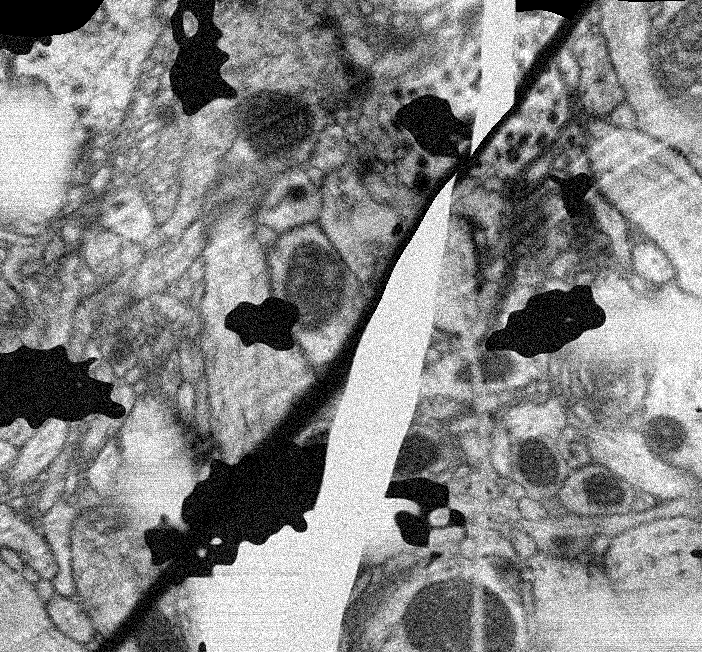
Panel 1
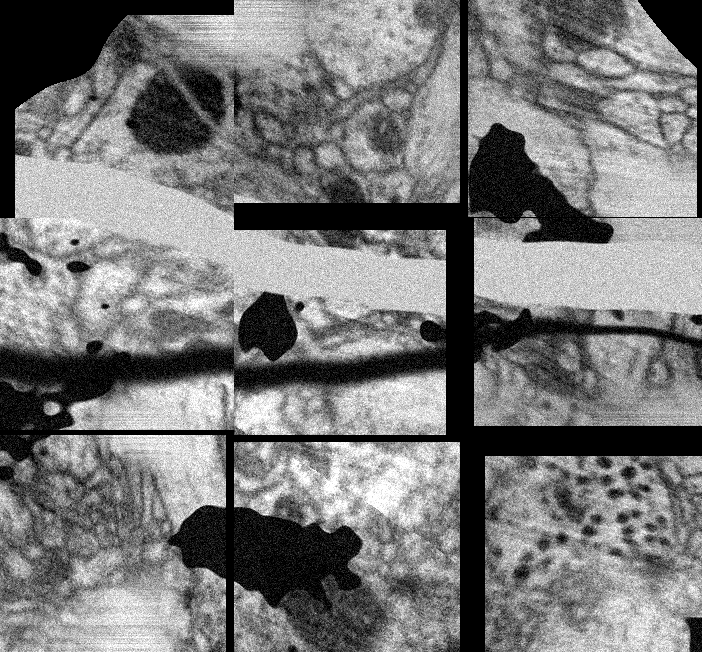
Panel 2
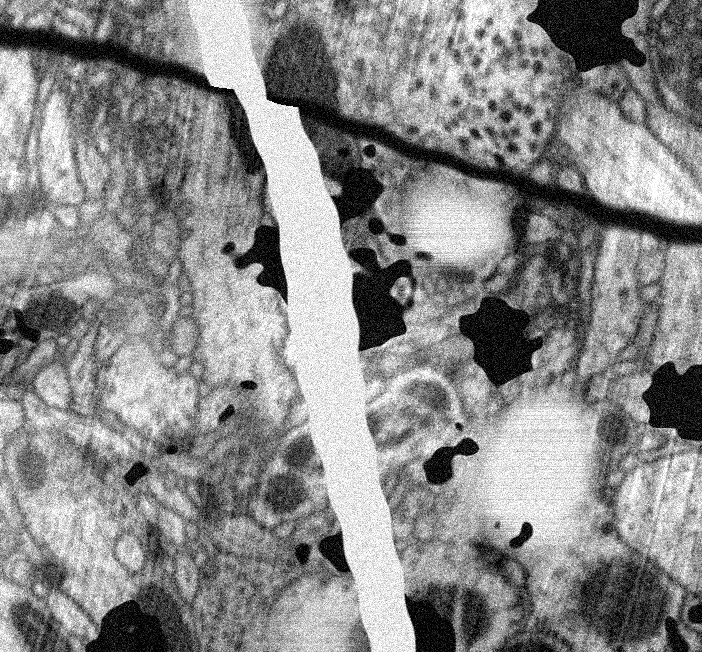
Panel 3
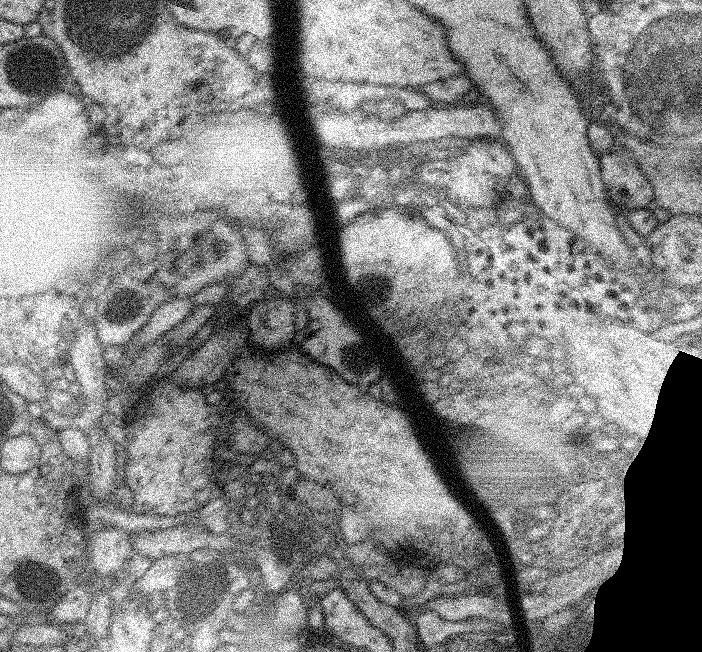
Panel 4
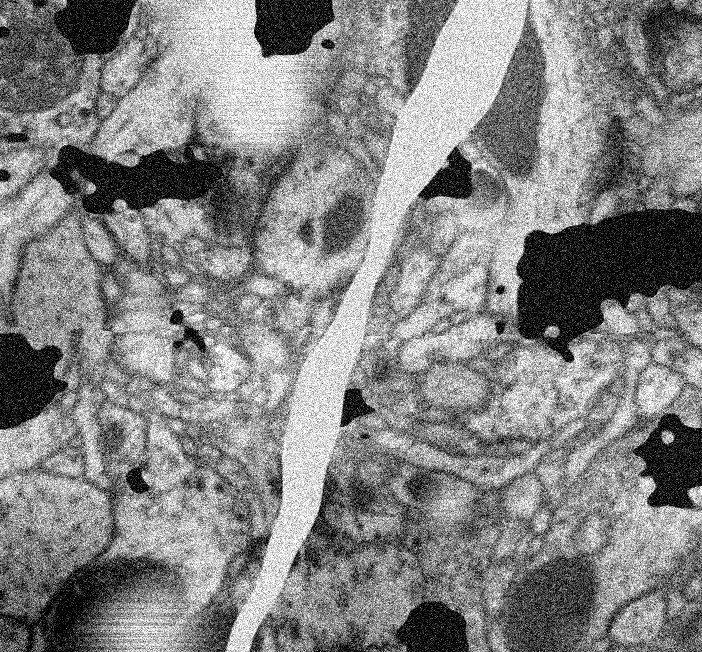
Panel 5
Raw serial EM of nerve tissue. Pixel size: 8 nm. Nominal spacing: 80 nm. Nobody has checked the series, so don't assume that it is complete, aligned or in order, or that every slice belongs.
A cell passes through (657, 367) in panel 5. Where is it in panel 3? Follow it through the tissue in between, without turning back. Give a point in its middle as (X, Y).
(52, 384)

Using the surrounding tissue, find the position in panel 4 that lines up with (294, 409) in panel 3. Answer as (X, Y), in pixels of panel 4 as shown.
(211, 304)

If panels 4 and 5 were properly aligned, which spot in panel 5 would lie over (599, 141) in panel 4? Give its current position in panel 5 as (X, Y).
(109, 105)

